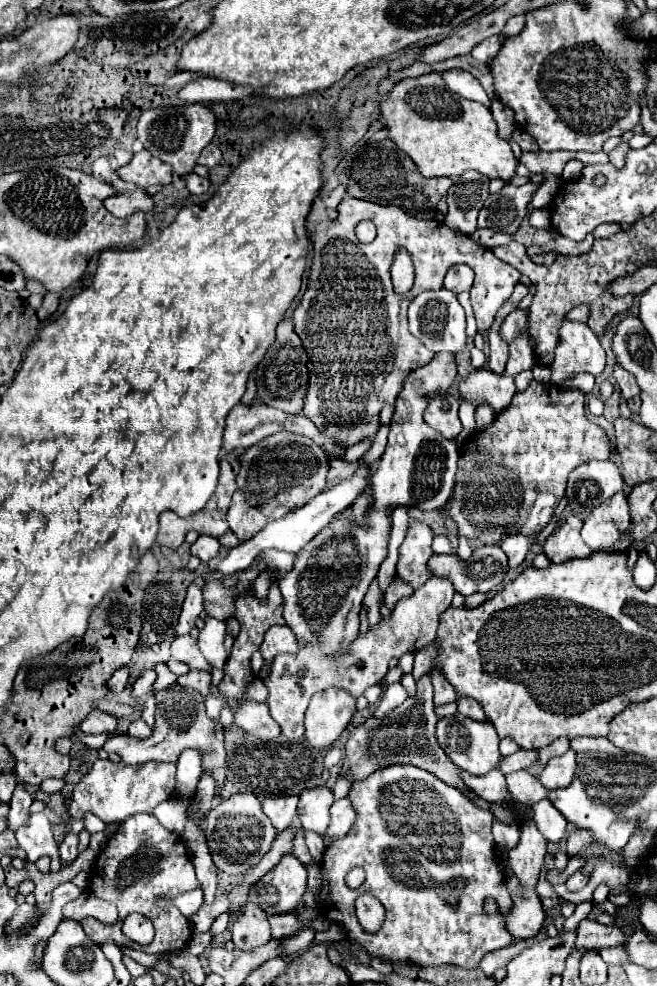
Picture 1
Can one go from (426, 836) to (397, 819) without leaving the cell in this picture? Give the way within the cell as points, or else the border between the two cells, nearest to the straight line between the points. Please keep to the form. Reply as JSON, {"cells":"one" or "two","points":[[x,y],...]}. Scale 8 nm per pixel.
{"cells":"one","points":[[421,824]]}

